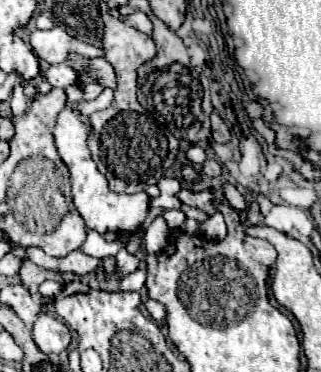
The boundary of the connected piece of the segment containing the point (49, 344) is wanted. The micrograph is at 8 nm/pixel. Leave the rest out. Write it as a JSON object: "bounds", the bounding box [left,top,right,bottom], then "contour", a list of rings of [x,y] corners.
{"bounds":[33,312,71,354],"contour":[[[41,312],[33,326],[33,340],[45,354],[61,354],[71,344],[71,332],[65,322],[57,320],[55,316]]]}

